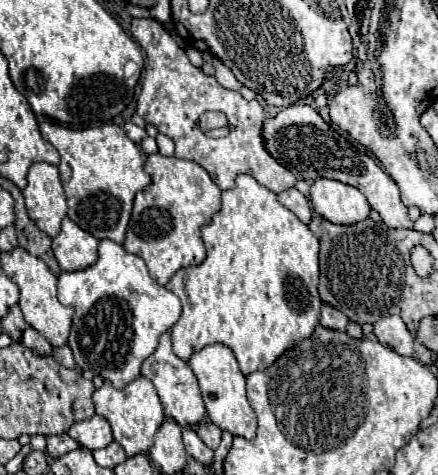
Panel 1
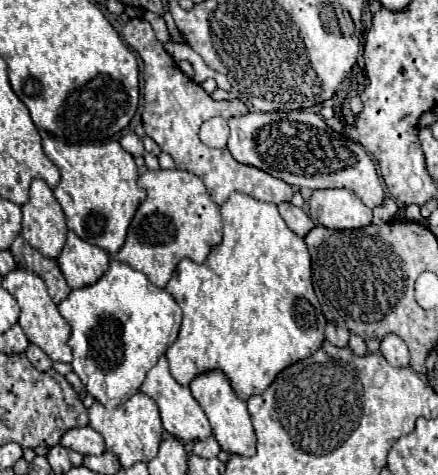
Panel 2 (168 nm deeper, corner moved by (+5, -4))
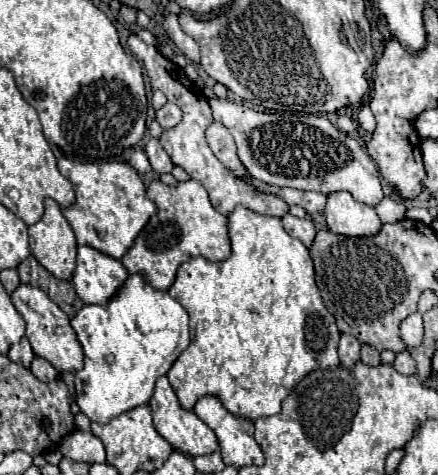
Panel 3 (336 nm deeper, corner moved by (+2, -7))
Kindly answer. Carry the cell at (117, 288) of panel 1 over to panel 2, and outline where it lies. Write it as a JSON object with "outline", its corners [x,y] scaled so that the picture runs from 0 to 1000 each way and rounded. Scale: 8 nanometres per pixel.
{"outline":[[[251,545],[242,575],[210,600],[164,608],[146,634],[137,634],[132,655],[164,684],[164,705],[155,726],[164,731],[169,756],[164,777],[192,806],[205,832],[247,861],[260,861],[292,844],[324,811],[338,777],[347,777],[365,747],[402,718],[416,676],[416,651],[388,617],[347,600],[329,575],[306,571],[297,558]]]}

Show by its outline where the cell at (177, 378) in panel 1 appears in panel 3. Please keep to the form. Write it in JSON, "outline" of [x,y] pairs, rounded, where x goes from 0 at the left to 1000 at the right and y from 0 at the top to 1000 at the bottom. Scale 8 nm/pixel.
{"outline":[[[368,792],[368,796],[358,800],[358,808],[354,808],[354,829],[349,829],[340,855],[345,855],[345,863],[349,863],[354,905],[358,905],[400,947],[409,947],[409,952],[432,956],[432,960],[445,964],[445,960],[459,960],[459,956],[482,956],[482,952],[491,952],[491,947],[500,943],[486,905],[482,905],[468,888],[459,888],[459,884],[445,876],[445,867],[432,867],[432,863],[418,863],[418,859],[413,859],[413,851],[409,851],[409,842],[404,842],[404,834],[400,834],[400,825],[395,825],[381,792]]]}

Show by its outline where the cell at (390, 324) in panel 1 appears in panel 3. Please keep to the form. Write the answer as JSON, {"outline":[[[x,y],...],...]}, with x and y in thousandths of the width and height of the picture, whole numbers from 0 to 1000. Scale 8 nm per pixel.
{"outline":[[[911,741],[897,771],[902,771],[902,779],[906,779],[911,787],[925,787],[925,792],[947,787],[947,762],[943,762],[943,754],[938,754],[934,741]]]}

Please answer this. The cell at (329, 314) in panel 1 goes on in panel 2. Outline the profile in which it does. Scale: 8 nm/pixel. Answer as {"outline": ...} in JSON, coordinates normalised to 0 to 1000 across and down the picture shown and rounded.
{"outline":[[[749,680],[744,684],[744,714],[767,726],[767,731],[790,731],[795,726],[795,709],[799,709],[799,697],[776,688],[776,684],[763,684],[763,680]]]}

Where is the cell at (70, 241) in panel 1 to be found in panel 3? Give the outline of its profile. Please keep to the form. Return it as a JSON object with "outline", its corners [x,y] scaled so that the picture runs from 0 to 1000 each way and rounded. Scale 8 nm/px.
{"outline":[[[180,518],[167,602],[194,640],[244,640],[244,632],[263,623],[263,606],[272,606],[290,581],[295,573],[276,547],[231,535],[217,522]]]}

